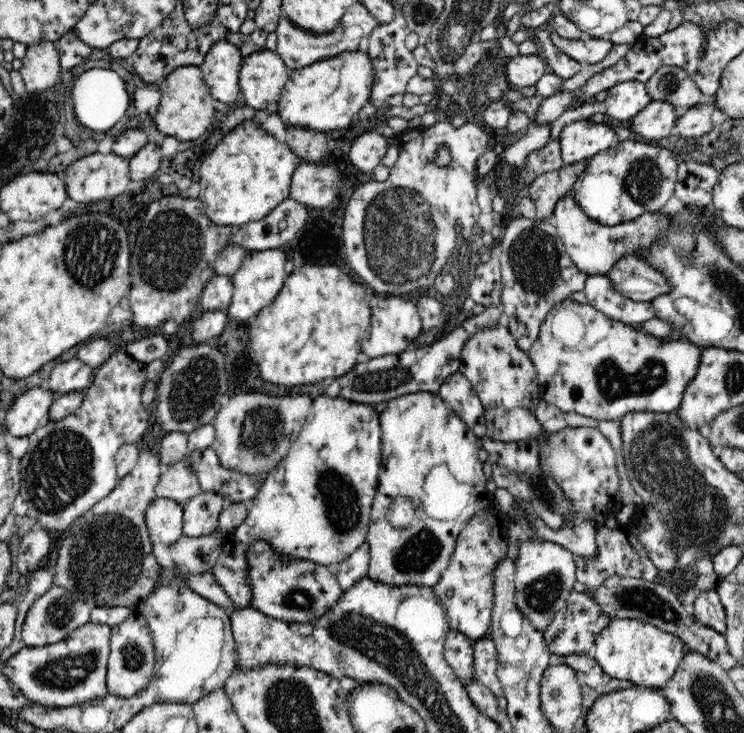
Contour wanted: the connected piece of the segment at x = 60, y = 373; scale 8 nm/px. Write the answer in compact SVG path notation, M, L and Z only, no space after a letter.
M78 357L60 362L50 373L50 390L62 394L84 391L92 384L94 371Z

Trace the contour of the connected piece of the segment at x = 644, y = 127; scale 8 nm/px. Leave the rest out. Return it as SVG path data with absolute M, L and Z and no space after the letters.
M664 100L652 101L631 118L628 125L636 134L656 140L675 134L679 115L682 115L682 109L678 106Z

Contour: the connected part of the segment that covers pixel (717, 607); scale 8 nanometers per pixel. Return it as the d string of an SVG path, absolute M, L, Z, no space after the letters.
M715 590L702 592L696 598L692 617L694 617L700 625L710 627L723 635L726 632L724 607L722 607L720 597Z

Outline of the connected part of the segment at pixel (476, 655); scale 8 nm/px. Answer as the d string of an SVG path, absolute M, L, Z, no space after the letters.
M490 636L473 641L472 673L481 684L484 684L495 697L503 696L502 682L497 676L497 646Z

